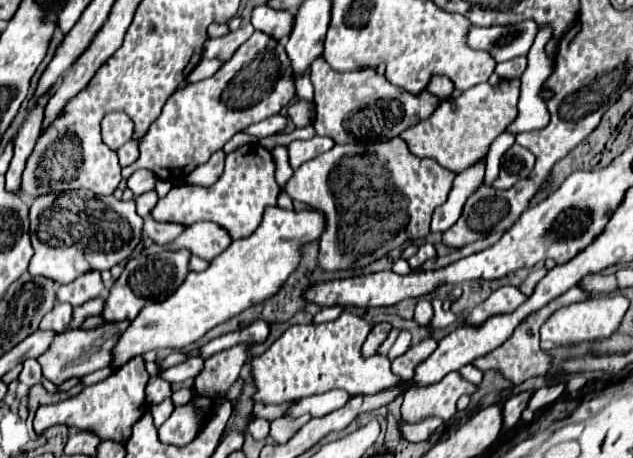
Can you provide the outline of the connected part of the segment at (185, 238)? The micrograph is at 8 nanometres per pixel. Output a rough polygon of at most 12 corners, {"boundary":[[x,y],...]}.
{"boundary":[[192,223],[174,243],[150,253],[188,249],[206,261],[230,245],[216,223]]}

